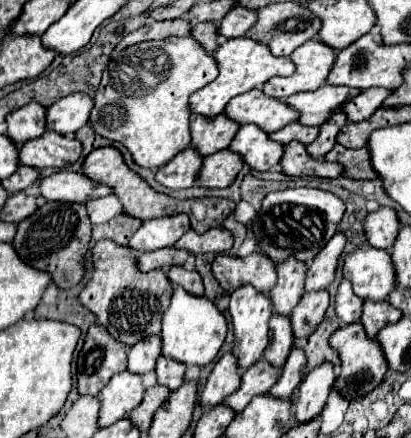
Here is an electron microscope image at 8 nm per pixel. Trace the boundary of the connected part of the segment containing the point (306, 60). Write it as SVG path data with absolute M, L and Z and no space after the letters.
M308 40L290 54L290 60L296 66L296 72L288 78L272 78L262 86L266 96L284 100L298 92L316 90L324 84L336 54L332 48L324 48L318 40Z

